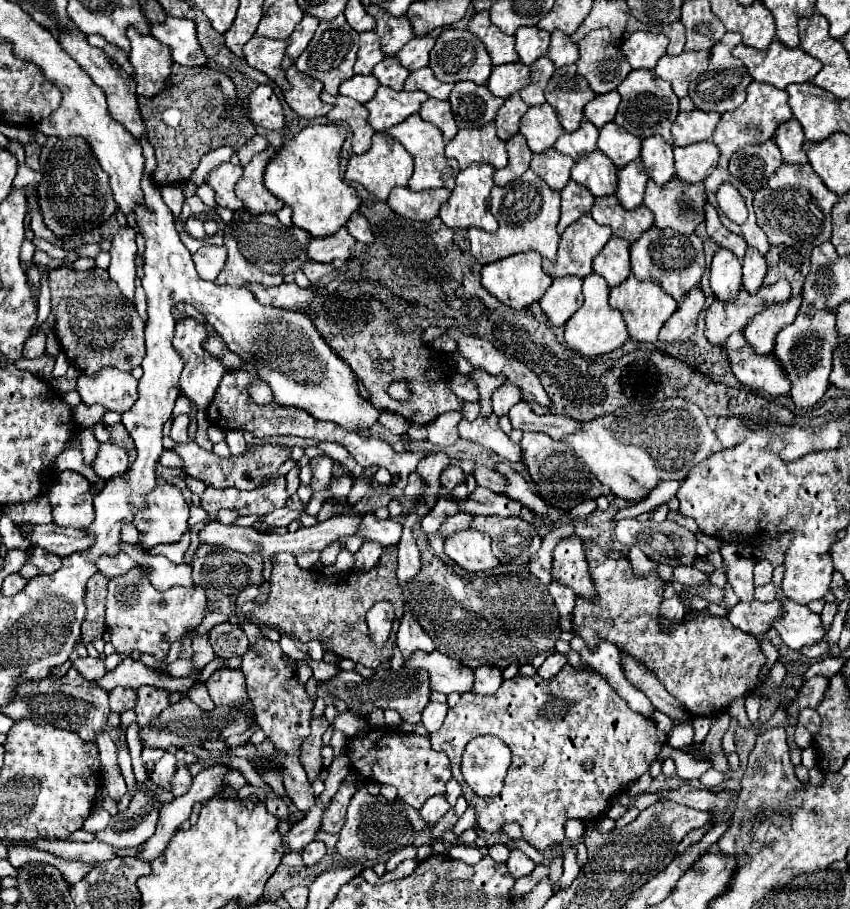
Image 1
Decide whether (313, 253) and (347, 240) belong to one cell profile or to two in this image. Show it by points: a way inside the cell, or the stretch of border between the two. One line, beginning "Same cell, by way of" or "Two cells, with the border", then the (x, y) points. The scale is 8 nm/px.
Same cell, by way of (339, 250)

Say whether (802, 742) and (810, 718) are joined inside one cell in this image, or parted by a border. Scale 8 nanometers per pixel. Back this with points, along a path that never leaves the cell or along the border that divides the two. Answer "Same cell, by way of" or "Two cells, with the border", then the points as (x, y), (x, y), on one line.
Two cells, with the border (797, 724), (804, 726), (806, 729), (808, 729), (814, 737)

